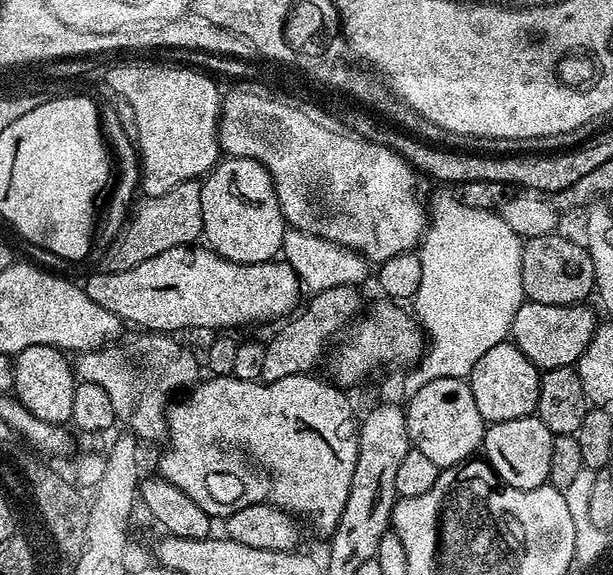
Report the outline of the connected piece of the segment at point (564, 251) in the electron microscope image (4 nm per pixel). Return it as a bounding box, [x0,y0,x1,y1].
[522,234,596,306]

